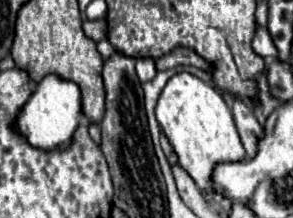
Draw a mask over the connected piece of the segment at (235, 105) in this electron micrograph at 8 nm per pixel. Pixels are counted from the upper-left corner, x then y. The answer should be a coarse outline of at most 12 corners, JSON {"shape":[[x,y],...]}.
{"shape":[[238,98],[232,102],[248,158],[256,154],[262,136],[254,110]]}

